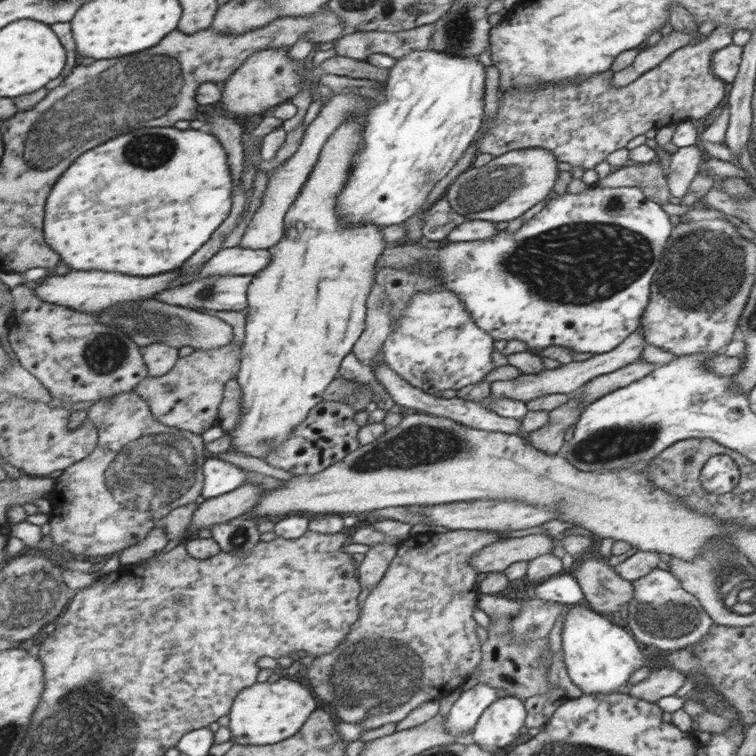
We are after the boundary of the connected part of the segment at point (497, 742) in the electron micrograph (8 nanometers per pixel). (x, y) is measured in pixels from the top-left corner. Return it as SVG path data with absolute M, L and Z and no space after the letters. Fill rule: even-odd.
M500 697L482 712L467 741L486 749L503 748L519 736L525 715L521 699Z

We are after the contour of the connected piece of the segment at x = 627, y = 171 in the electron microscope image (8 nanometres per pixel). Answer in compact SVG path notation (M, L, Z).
M657 160L645 164L627 163L614 168L614 171L607 176L597 179L593 186L601 188L637 187L659 204L672 200L666 183L665 170L661 169Z

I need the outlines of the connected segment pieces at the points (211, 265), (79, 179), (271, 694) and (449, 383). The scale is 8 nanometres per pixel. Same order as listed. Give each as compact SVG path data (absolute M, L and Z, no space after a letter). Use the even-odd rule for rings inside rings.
M241 246L221 249L199 272L201 278L207 276L229 276L230 274L254 275L269 266L273 260L270 249L253 250Z
M133 127L131 134L124 132L109 139L107 144L101 144L99 148L93 148L85 152L71 168L55 183L51 191L51 200L47 200L47 242L55 252L63 256L63 262L67 262L75 270L107 270L107 272L125 272L131 276L157 276L163 272L171 272L181 268L211 236L213 232L227 220L233 206L233 180L229 170L229 156L223 148L222 141L214 133L205 133L201 130L177 130L173 127L147 127L147 132Z
M283 675L277 681L255 683L244 688L235 699L230 712L230 726L234 745L266 746L278 744L290 736L297 735L307 719L317 710L317 700L313 694L295 680Z
M417 291L382 343L380 361L411 386L439 397L437 392L457 391L479 382L495 368L491 363L493 341L473 324L462 300L453 292Z

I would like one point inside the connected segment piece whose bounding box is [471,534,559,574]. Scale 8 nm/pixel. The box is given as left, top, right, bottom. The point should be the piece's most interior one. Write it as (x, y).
(494, 558)

